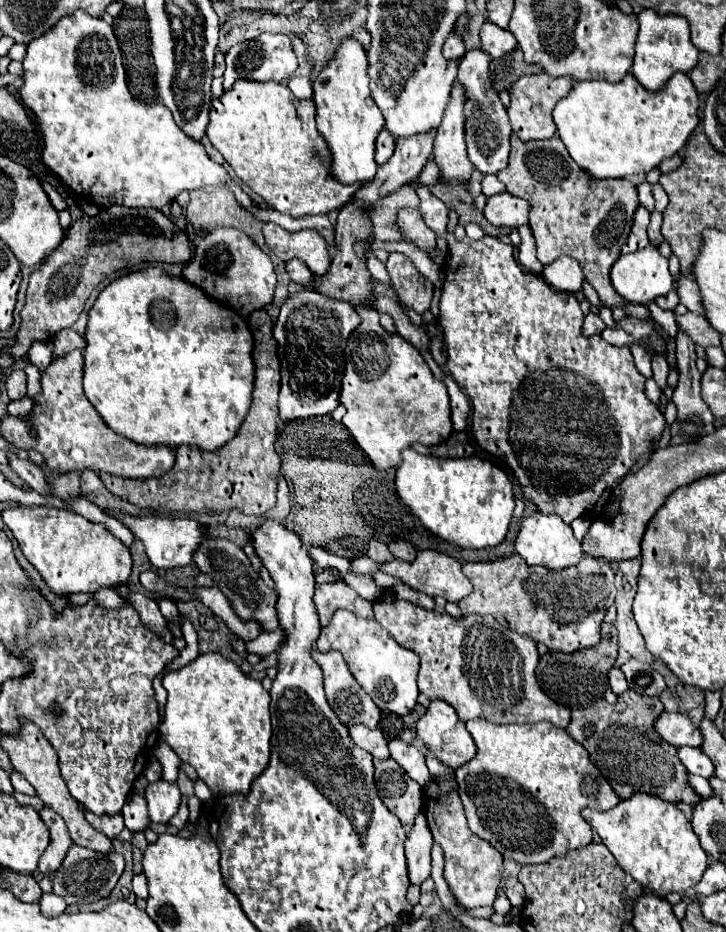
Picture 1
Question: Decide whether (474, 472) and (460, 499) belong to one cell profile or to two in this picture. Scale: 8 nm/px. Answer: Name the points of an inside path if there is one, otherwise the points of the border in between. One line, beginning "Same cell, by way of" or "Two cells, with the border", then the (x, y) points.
Same cell, by way of (458, 488)

